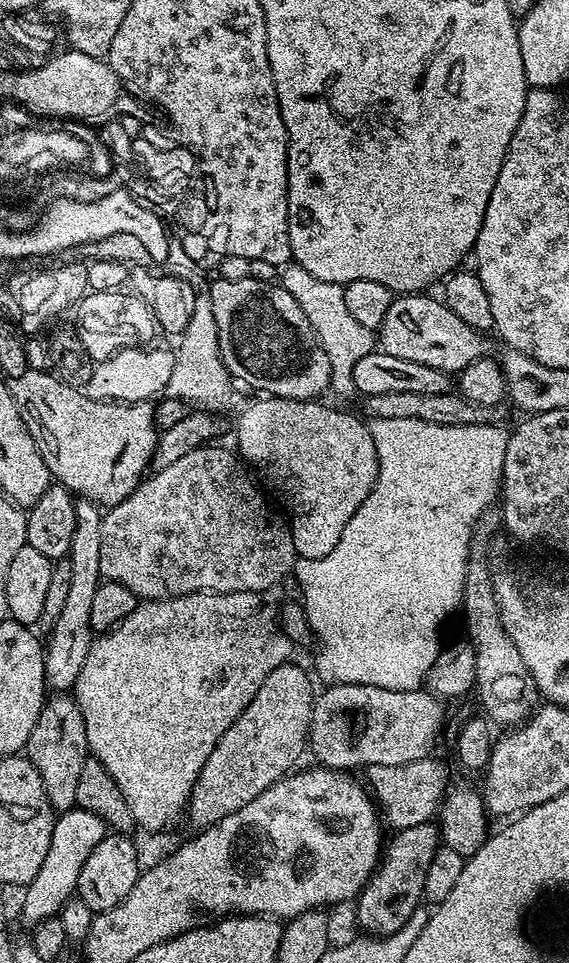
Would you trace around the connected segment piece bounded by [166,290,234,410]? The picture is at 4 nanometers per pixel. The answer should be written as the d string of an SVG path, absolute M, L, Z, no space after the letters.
M207 290L197 291L196 308L182 338L180 349L176 348L174 352L176 361L166 389L167 395L183 400L186 405L195 406L200 410L226 407L232 400L234 381L220 357L218 326L214 326L214 310L210 306L210 294Z

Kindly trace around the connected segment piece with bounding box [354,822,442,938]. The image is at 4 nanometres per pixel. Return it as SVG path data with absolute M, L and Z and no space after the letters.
M432 822L410 826L397 831L392 837L393 840L389 844L387 841L383 849L382 859L373 871L372 879L354 904L357 922L368 931L365 933L376 938L393 936L418 911L419 904L416 903L424 896L428 867L442 844L439 827Z

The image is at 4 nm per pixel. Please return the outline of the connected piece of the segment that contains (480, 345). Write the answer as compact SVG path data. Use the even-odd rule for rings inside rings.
M400 294L393 299L378 330L379 347L386 354L394 354L394 358L406 358L406 362L422 362L422 366L434 366L434 370L459 374L470 362L485 355L485 337L466 326L443 299L435 300L428 295L432 294Z

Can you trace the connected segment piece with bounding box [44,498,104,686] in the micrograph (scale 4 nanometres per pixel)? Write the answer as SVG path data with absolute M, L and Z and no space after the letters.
M83 498L77 499L74 542L70 542L70 550L66 557L70 562L70 591L66 594L66 606L62 609L62 614L58 614L56 624L52 627L46 640L44 649L45 681L61 680L68 686L75 685L78 674L86 662L86 654L94 639L90 610L94 607L94 594L102 582L100 547L102 546L103 521L101 505Z

